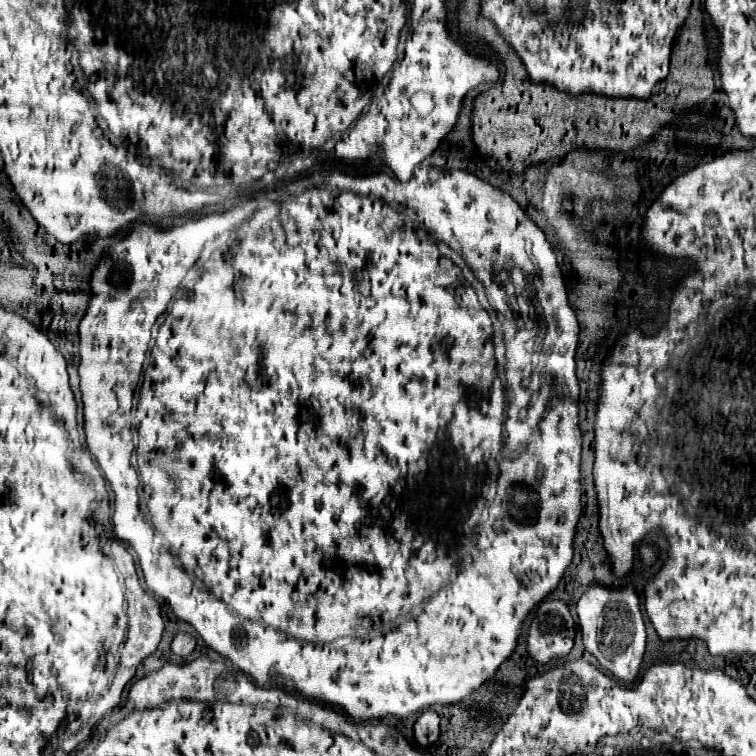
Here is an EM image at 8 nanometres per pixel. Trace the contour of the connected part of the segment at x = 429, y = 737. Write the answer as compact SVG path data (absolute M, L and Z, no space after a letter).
M423 711L423 715L415 721L415 741L421 747L429 747L439 739L439 715L435 711Z

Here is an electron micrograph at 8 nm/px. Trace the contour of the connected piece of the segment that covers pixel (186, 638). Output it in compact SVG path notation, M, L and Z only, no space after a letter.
M177 633L171 641L171 651L179 657L189 657L195 649L195 637L189 633Z

